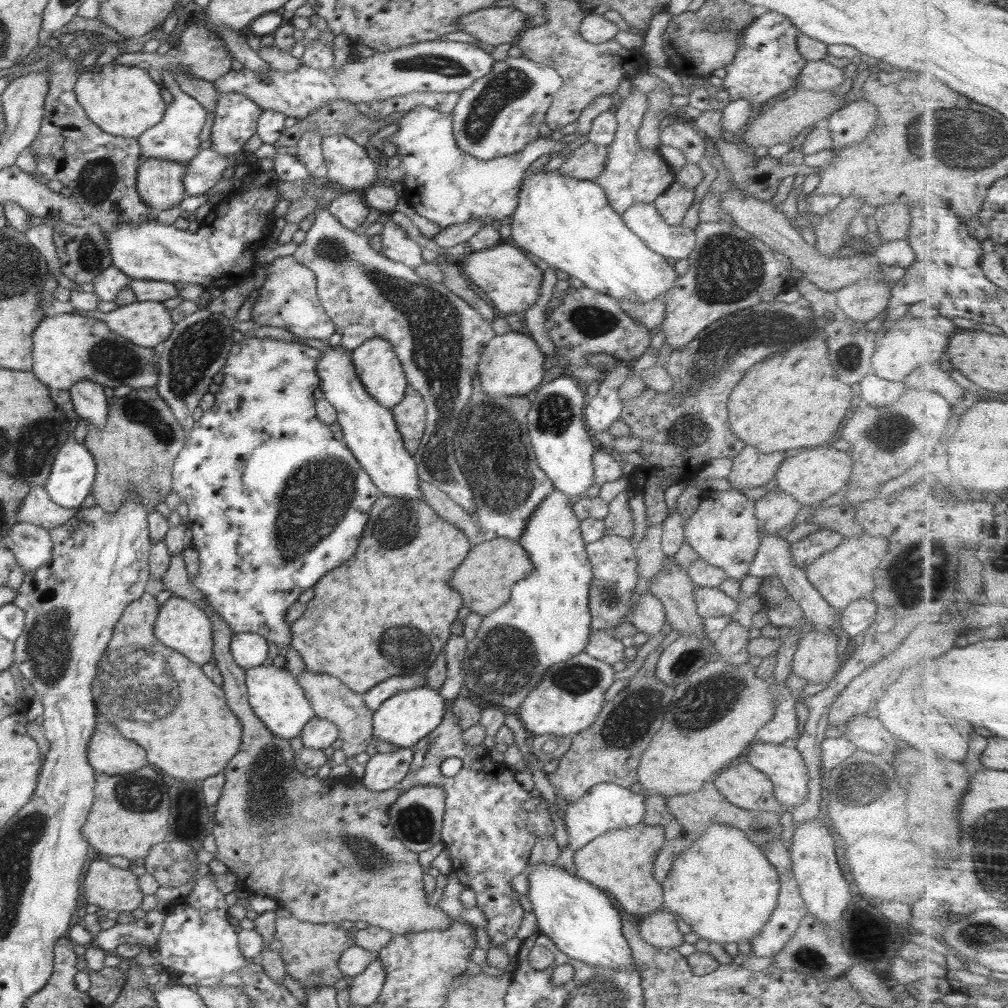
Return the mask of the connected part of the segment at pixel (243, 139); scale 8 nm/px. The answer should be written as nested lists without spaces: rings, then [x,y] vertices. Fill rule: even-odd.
[[[219,92],[212,122],[212,147],[218,154],[233,158],[257,132],[257,120],[263,113],[252,99],[236,92]]]

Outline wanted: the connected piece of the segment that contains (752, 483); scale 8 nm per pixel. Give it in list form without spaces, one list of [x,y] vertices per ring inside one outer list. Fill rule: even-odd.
[[[744,445],[740,454],[733,456],[733,464],[727,479],[732,488],[744,492],[764,486],[771,486],[780,463],[788,455],[787,452],[771,452],[764,454],[755,446]]]

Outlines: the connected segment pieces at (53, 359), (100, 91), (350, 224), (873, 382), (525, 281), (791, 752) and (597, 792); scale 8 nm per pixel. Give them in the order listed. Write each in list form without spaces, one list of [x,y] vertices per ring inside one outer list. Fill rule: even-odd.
[[[49,311],[32,333],[33,365],[31,370],[36,378],[49,389],[69,390],[78,381],[89,380],[109,386],[131,386],[132,389],[157,386],[159,366],[156,349],[136,346],[126,338],[112,332],[103,320],[74,313],[55,313]]]
[[[112,63],[85,69],[74,87],[80,106],[101,130],[114,136],[136,139],[152,126],[156,126],[164,116],[167,104],[162,99],[160,90],[160,86],[152,80],[147,70]],[[96,73],[102,75],[102,80],[94,78]]]
[[[346,190],[345,193],[339,194],[328,207],[338,222],[352,231],[366,220],[370,212],[370,207],[365,203],[361,192],[354,190]]]
[[[873,372],[868,373],[858,382],[856,390],[860,390],[862,398],[872,406],[888,406],[894,400],[900,398],[904,392],[904,383],[890,380],[882,380]]]
[[[502,241],[484,250],[474,249],[464,257],[464,263],[459,266],[464,278],[486,296],[497,312],[523,314],[539,298],[543,272],[526,257],[525,252],[509,241]]]
[[[758,739],[750,744],[749,749],[744,761],[761,770],[772,781],[774,796],[784,808],[792,810],[808,798],[809,776],[798,749],[788,747],[787,744],[767,743]]]
[[[600,782],[587,790],[581,797],[567,802],[564,822],[568,833],[568,844],[575,851],[593,838],[609,830],[636,826],[643,822],[645,794],[634,793],[629,788],[613,782]]]

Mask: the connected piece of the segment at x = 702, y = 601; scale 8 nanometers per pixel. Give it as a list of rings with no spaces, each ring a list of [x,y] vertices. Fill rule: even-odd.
[[[699,587],[693,590],[700,617],[722,617],[737,612],[738,599],[732,599],[717,587]]]

